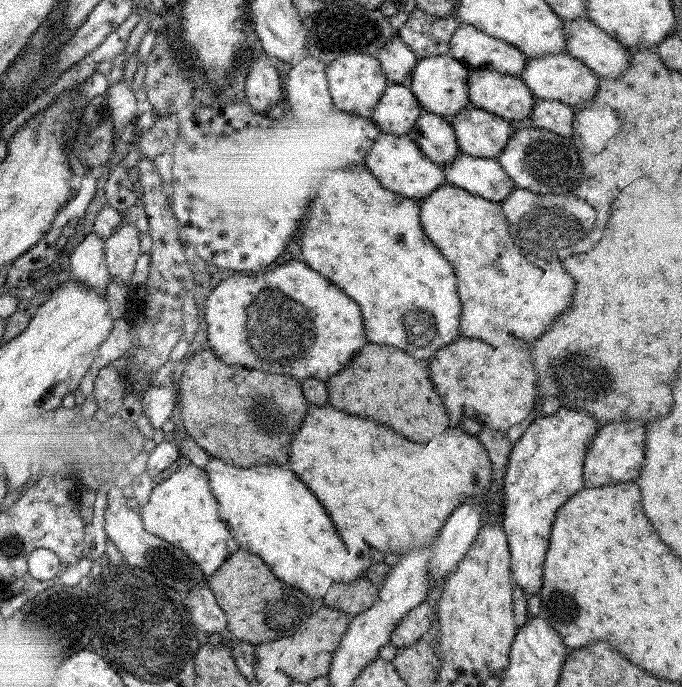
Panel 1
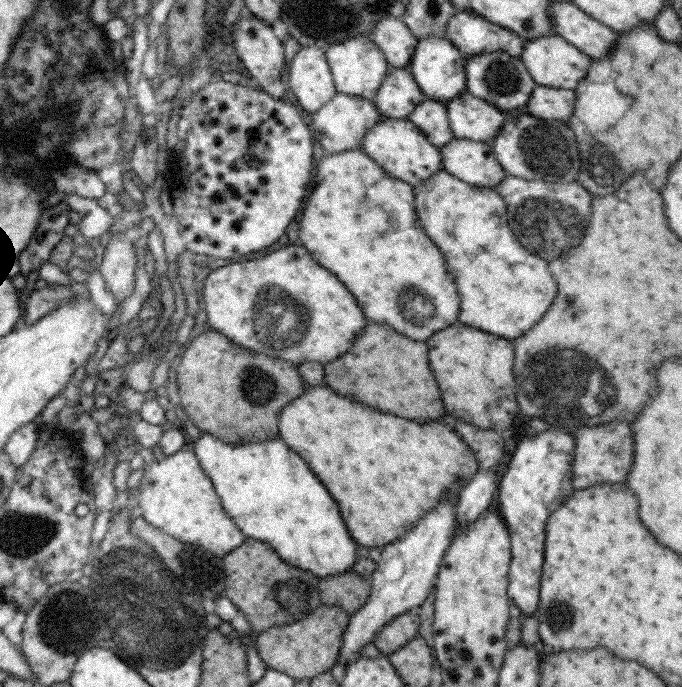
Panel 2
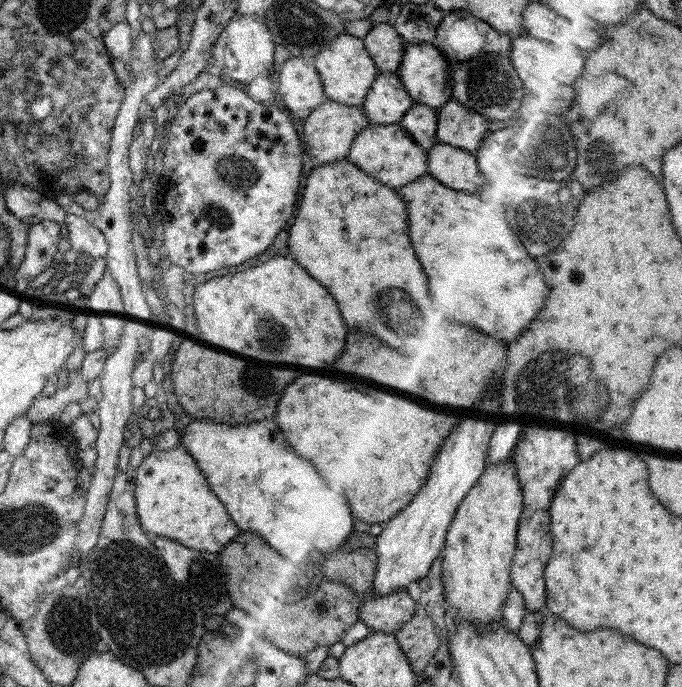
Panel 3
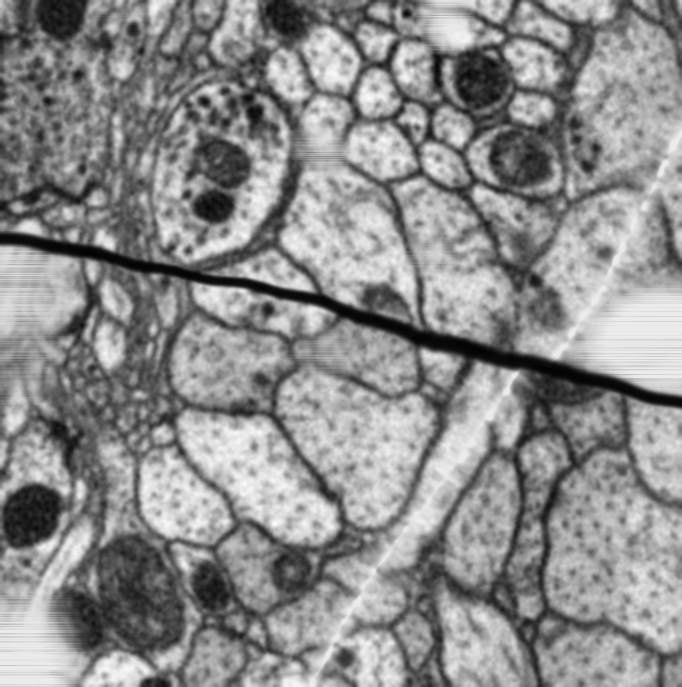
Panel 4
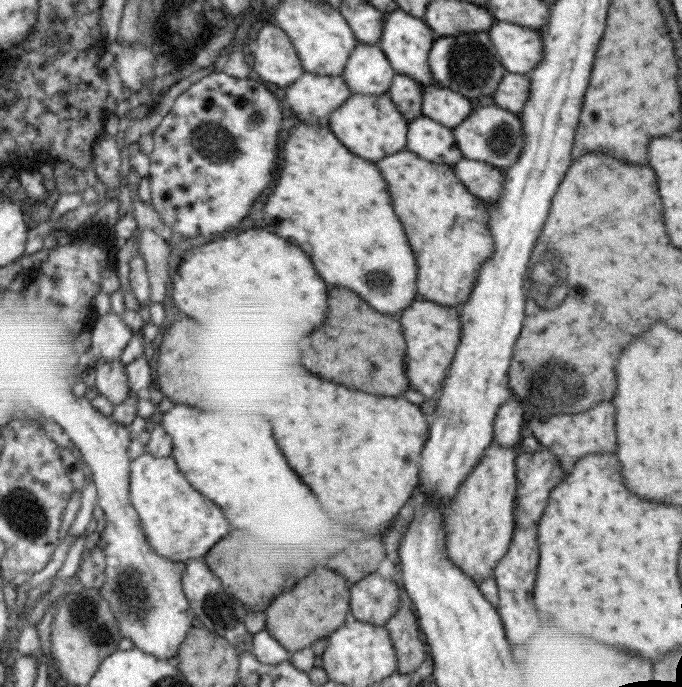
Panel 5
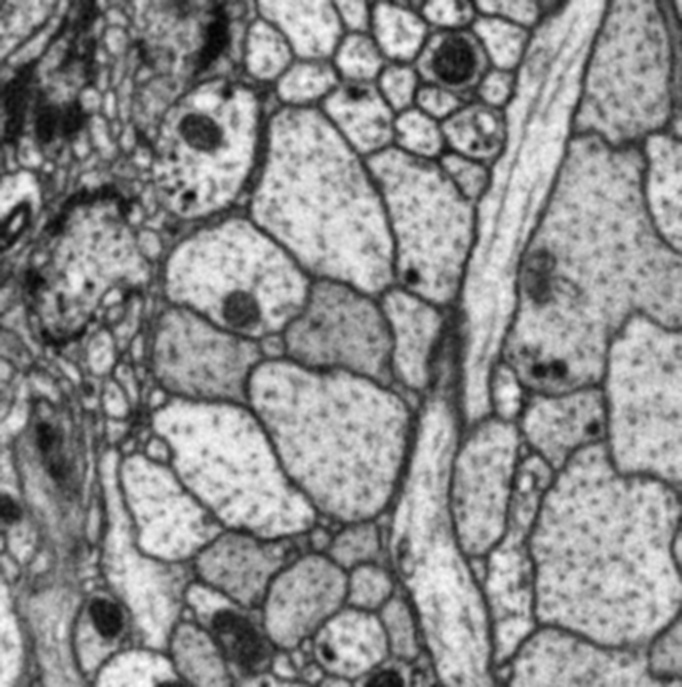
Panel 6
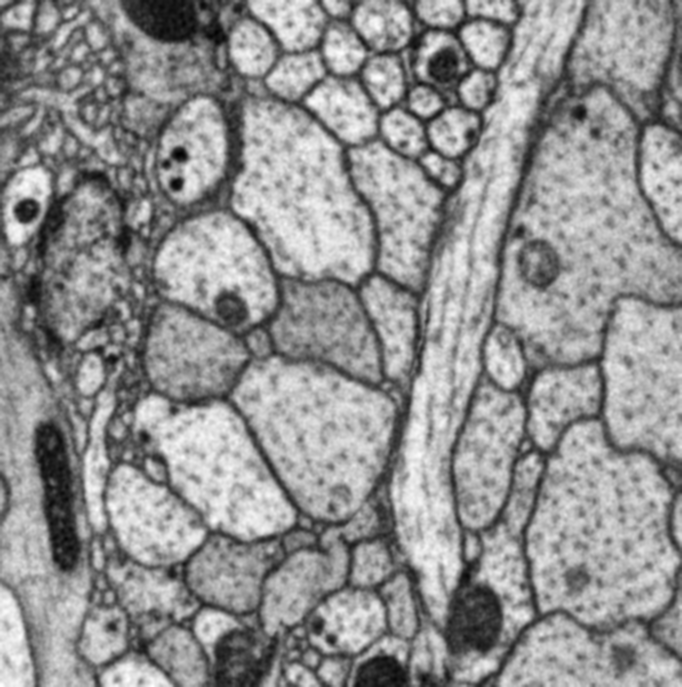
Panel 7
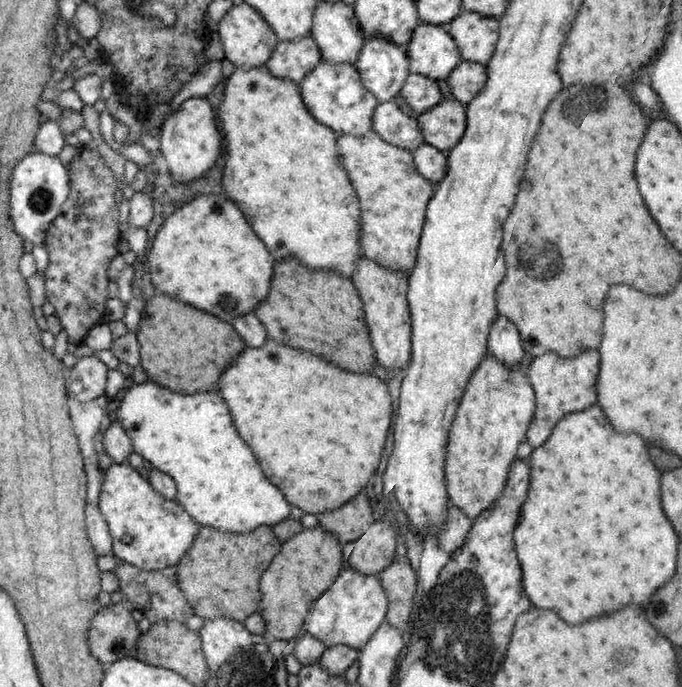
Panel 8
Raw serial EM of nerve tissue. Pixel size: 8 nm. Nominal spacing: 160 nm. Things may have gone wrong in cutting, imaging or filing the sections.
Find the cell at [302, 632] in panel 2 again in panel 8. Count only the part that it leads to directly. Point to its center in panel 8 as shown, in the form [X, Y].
[309, 564]

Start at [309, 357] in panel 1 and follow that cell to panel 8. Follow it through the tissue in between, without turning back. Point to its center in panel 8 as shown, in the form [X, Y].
[206, 253]

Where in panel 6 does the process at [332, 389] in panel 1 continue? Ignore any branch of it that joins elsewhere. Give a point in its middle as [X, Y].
[341, 328]

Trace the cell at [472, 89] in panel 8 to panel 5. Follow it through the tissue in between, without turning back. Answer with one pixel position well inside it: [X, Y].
[515, 93]

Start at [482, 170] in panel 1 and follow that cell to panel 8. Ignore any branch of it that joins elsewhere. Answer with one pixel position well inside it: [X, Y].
[391, 122]

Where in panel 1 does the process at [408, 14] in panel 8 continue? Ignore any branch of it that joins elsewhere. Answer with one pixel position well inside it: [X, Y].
[441, 84]

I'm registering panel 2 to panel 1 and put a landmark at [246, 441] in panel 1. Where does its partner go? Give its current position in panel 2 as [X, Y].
[252, 433]

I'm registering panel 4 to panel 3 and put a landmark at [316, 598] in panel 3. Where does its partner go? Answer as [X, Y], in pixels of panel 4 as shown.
[311, 607]

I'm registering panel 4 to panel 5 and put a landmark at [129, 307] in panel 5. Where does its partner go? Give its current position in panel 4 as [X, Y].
[130, 297]

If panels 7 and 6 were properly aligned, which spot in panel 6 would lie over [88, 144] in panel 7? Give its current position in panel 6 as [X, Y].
[92, 135]

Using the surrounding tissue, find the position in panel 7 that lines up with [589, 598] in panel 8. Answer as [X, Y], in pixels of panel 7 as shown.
[589, 596]

